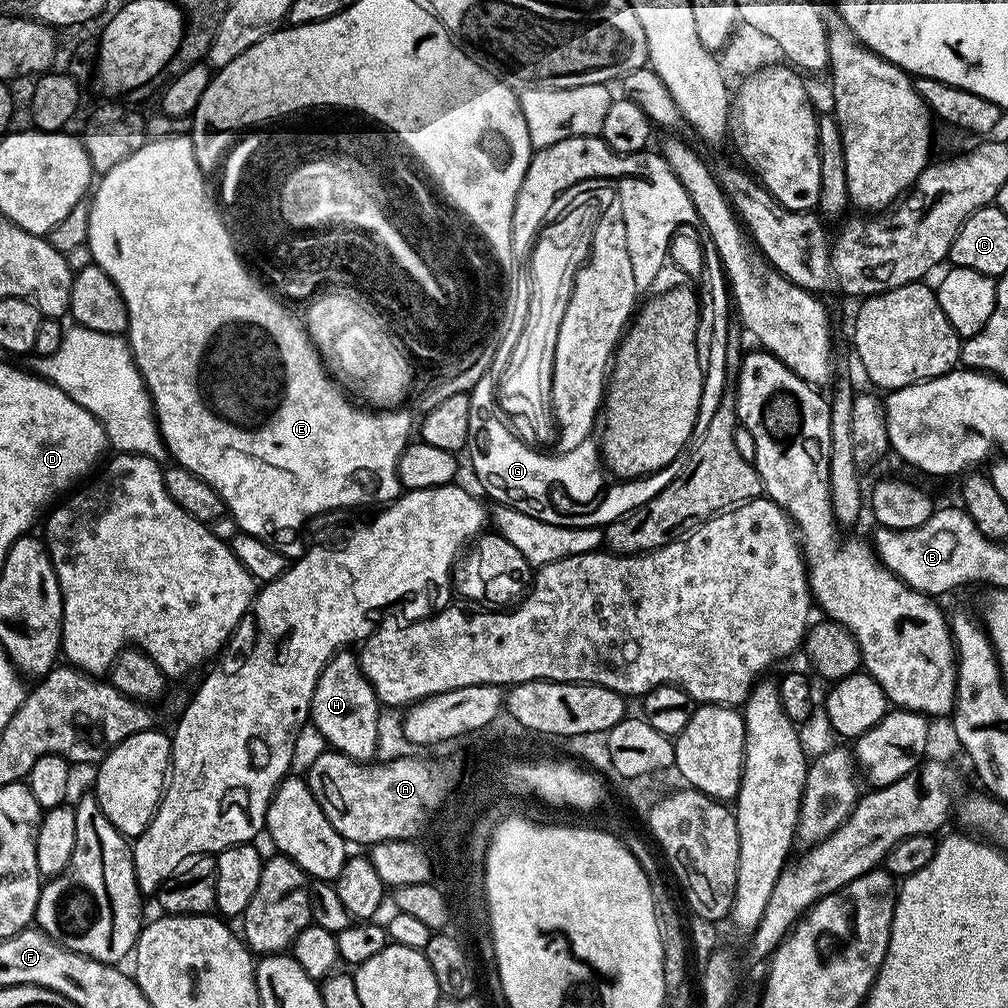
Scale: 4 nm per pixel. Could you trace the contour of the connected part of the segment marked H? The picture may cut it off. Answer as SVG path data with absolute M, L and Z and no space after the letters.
M341 650L326 662L322 674L318 678L318 686L314 686L311 727L320 731L329 749L346 754L361 762L373 759L376 743L380 740L380 711L382 705L376 699L376 692L364 676L357 653L352 650Z

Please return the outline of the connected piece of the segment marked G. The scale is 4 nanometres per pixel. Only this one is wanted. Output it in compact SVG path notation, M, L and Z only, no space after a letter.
M489 370L486 374L482 374L482 378L478 378L470 393L470 434L466 457L468 456L469 462L472 463L472 472L476 475L477 482L488 491L489 501L497 500L495 502L497 505L513 508L522 514L530 514L530 518L538 518L554 526L600 528L612 524L621 516L633 512L638 506L650 502L650 498L666 490L666 486L670 486L670 482L674 482L674 478L682 474L682 466L685 462L683 455L674 458L674 462L670 462L662 470L651 472L649 476L640 476L636 480L616 479L606 471L597 445L591 439L584 440L582 446L569 452L549 454L547 451L537 450L531 443L523 444L504 425L503 419L505 420L505 417L498 411L498 376L495 371Z

